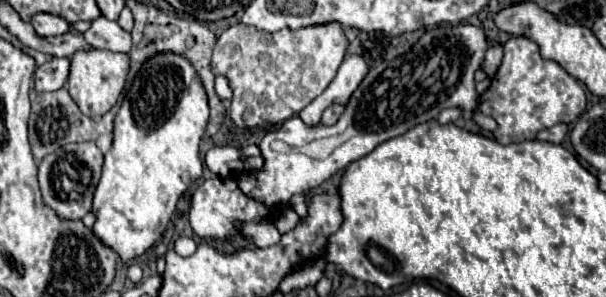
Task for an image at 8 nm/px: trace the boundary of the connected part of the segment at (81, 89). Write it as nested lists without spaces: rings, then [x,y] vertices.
[[[77,50],[71,56],[71,68],[67,78],[67,90],[79,110],[89,118],[103,116],[119,98],[125,88],[125,78],[129,72],[129,56],[111,50]]]

